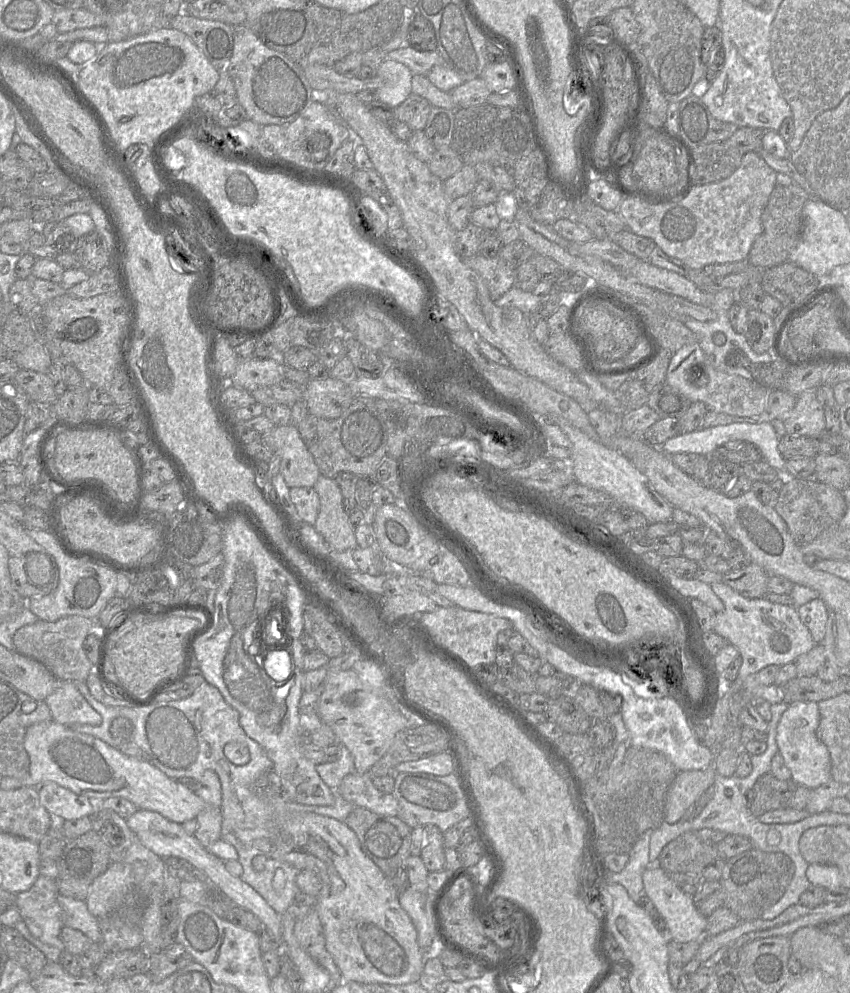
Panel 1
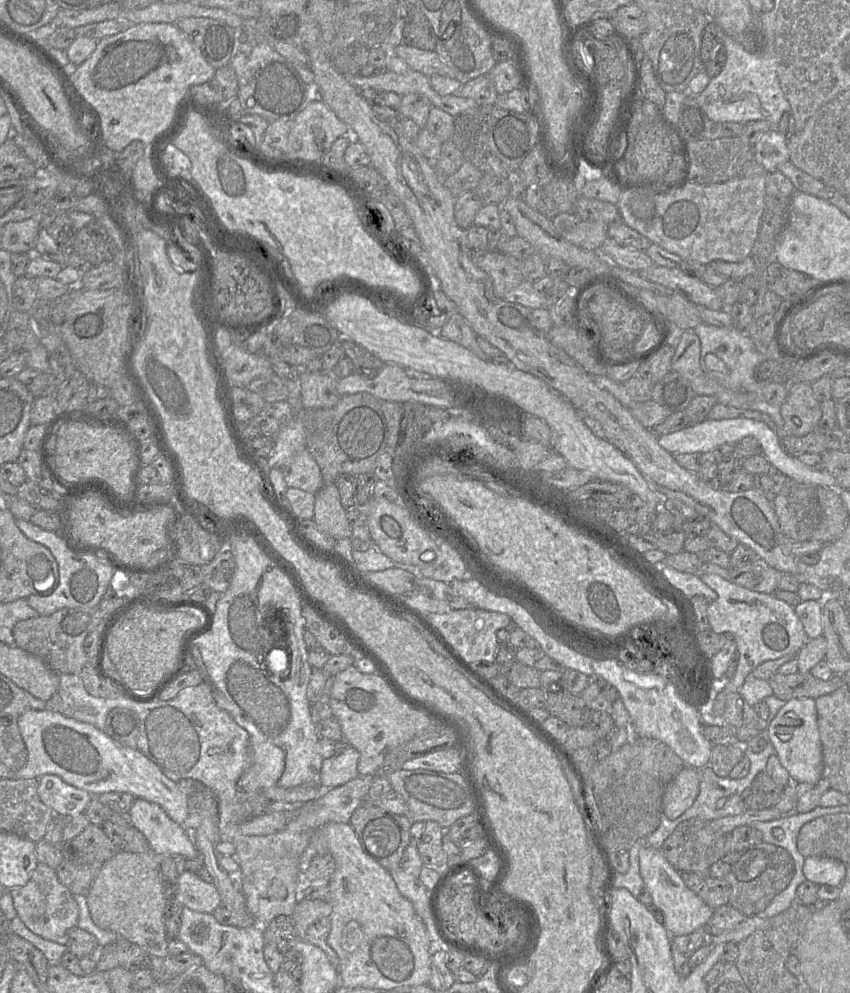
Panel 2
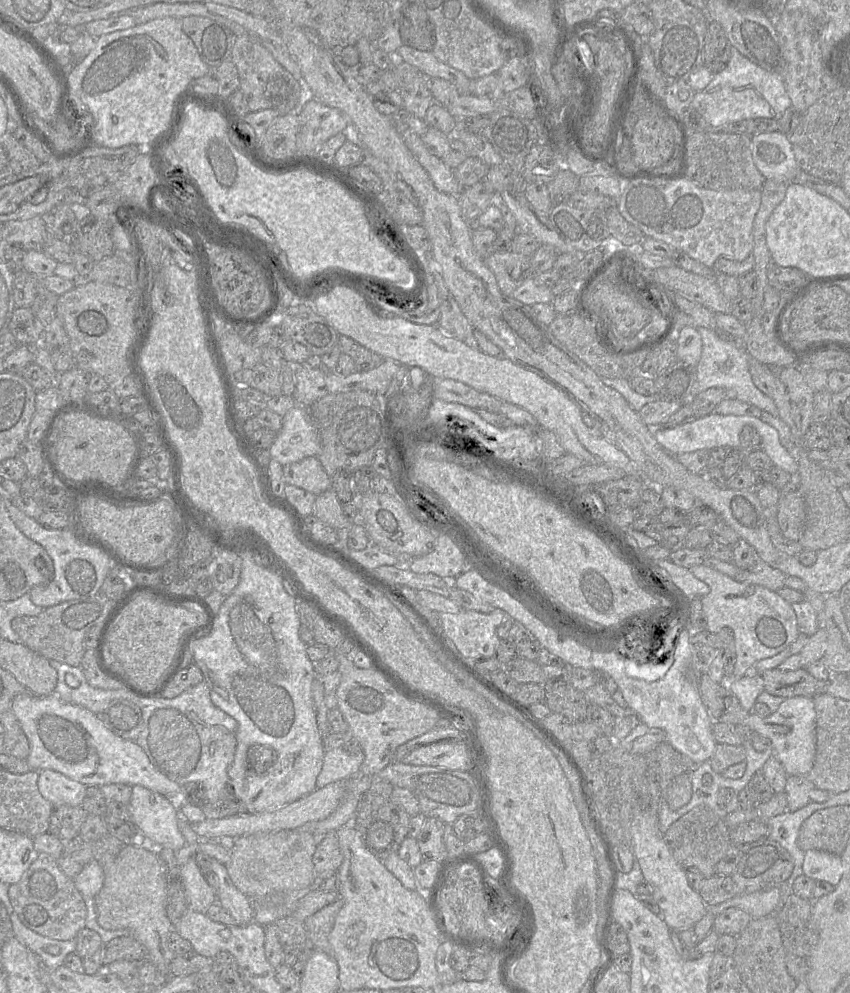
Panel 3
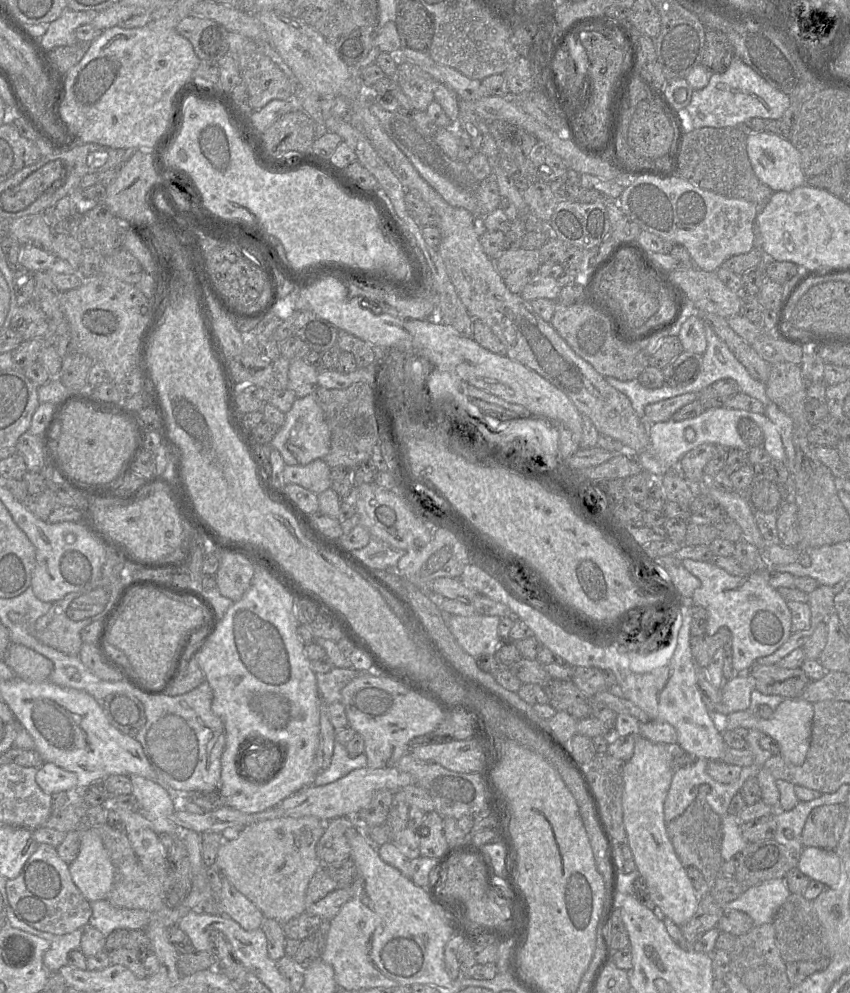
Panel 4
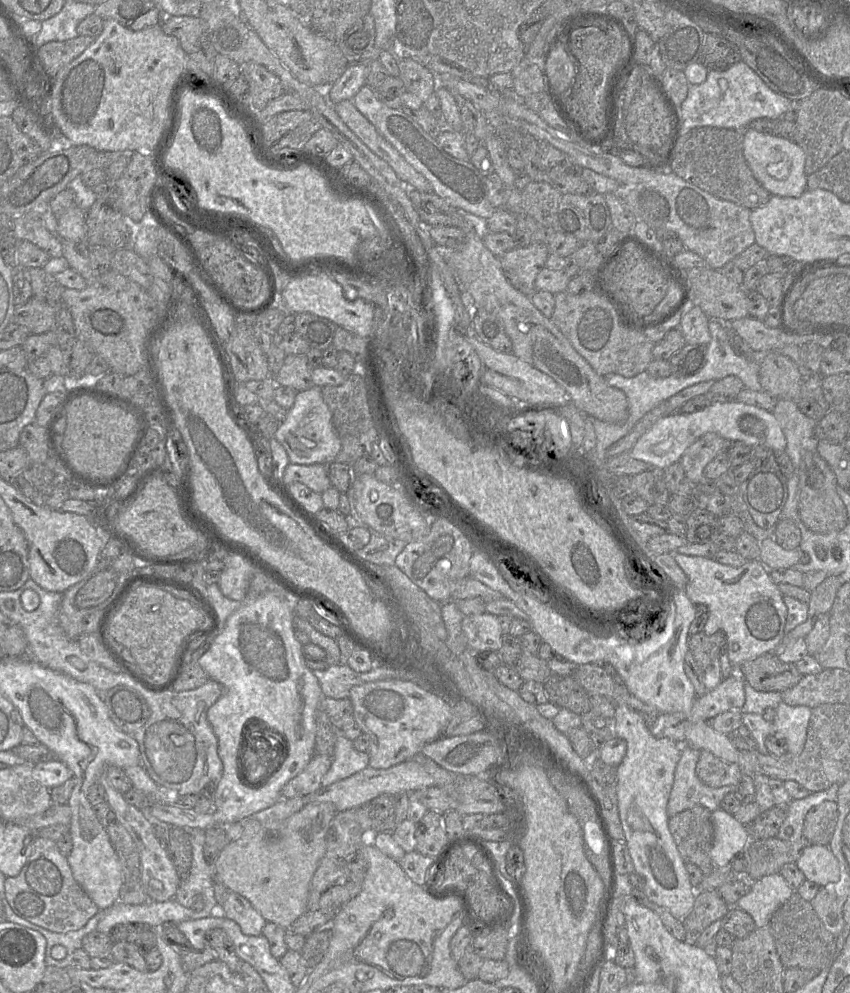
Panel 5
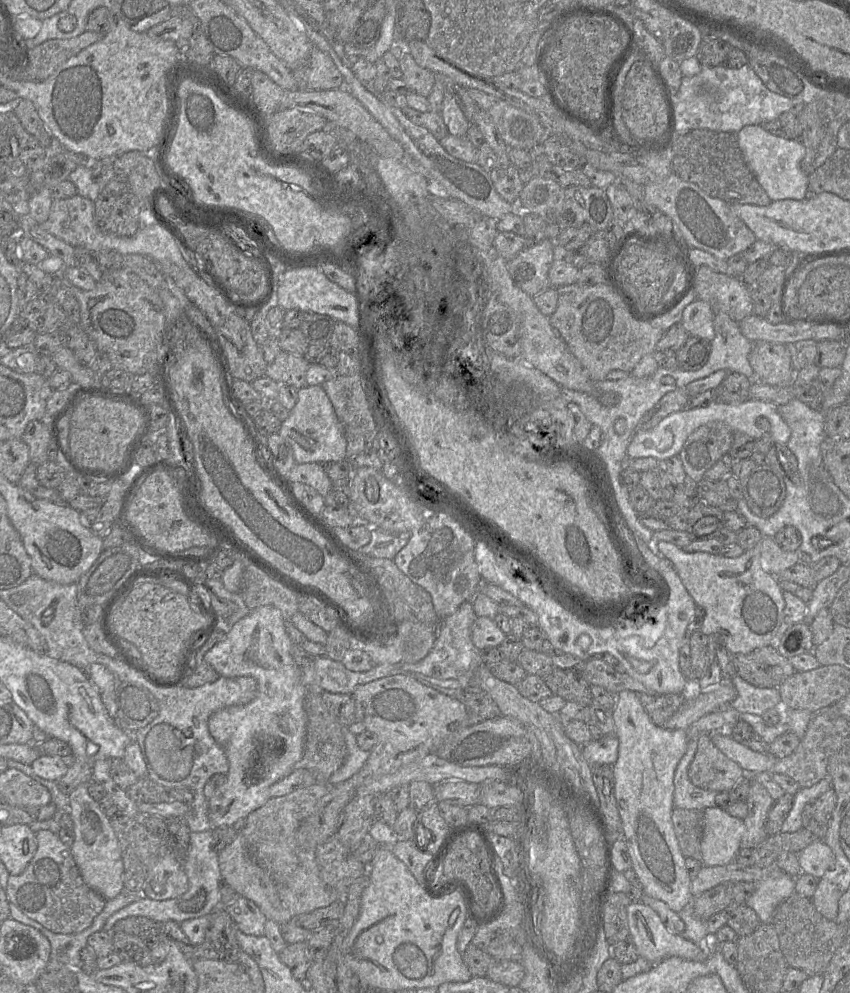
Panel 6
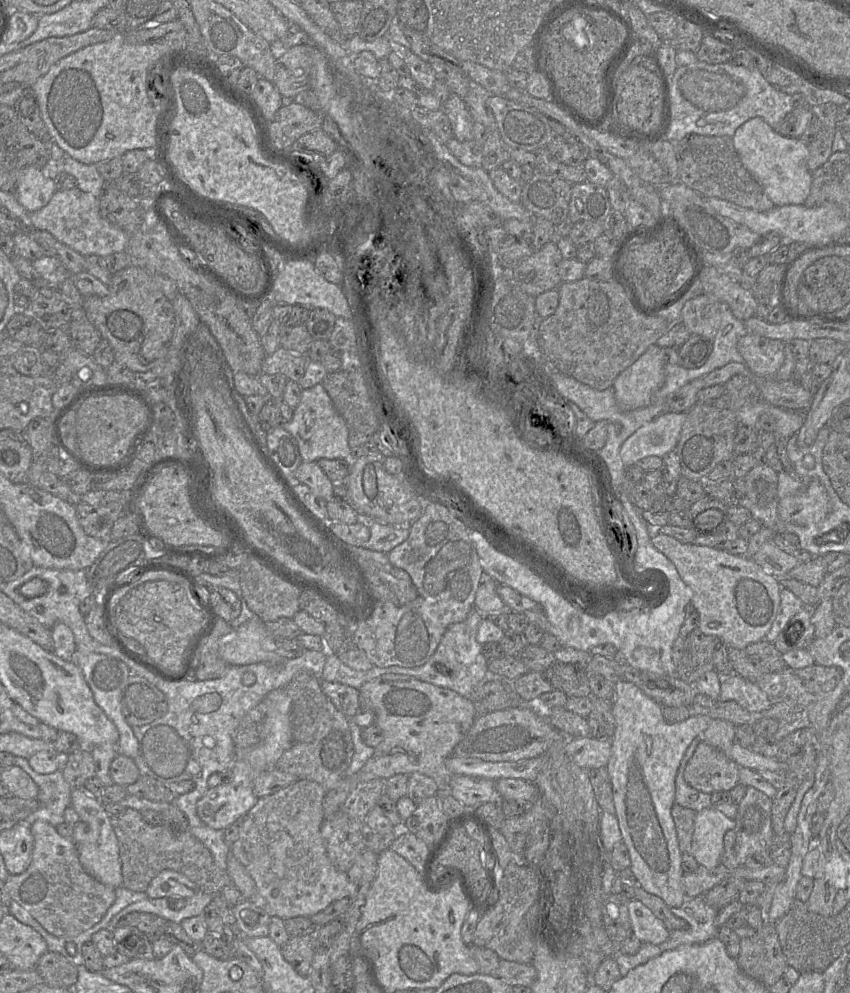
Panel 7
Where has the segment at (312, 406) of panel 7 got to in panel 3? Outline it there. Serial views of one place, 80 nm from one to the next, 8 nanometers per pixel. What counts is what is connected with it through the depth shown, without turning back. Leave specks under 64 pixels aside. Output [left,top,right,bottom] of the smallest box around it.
[269,404,319,465]

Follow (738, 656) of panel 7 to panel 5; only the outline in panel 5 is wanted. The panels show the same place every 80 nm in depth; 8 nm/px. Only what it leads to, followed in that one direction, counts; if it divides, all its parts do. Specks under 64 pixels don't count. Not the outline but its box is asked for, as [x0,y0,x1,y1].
[735,653,802,692]

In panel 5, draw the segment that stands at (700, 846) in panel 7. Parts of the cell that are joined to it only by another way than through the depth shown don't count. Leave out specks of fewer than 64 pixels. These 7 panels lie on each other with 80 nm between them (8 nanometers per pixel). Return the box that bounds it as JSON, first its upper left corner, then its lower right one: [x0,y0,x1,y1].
[710,809,750,869]

